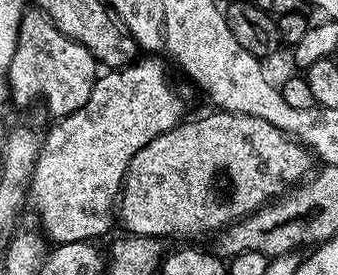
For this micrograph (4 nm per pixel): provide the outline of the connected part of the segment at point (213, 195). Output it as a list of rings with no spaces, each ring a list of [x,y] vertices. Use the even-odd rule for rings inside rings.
[[[213,111],[195,121],[183,120],[164,135],[156,135],[148,147],[140,147],[126,172],[116,217],[127,234],[157,237],[206,237],[235,225],[249,213],[283,196],[291,187],[311,176],[312,154],[305,145],[289,137],[280,127],[252,115]]]

